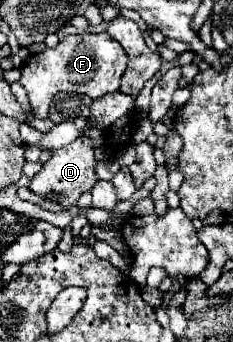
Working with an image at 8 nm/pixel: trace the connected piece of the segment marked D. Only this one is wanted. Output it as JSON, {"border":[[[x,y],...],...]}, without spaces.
{"border":[[[82,135],[76,141],[72,141],[70,145],[54,151],[54,155],[50,157],[50,161],[44,163],[42,171],[30,179],[30,189],[34,193],[38,193],[38,195],[44,195],[44,193],[60,193],[64,197],[60,203],[64,207],[72,207],[72,205],[76,205],[78,197],[84,191],[90,191],[96,185],[98,177],[96,177],[94,165],[96,165],[96,157],[94,157],[92,139],[86,137],[86,135]]]}

